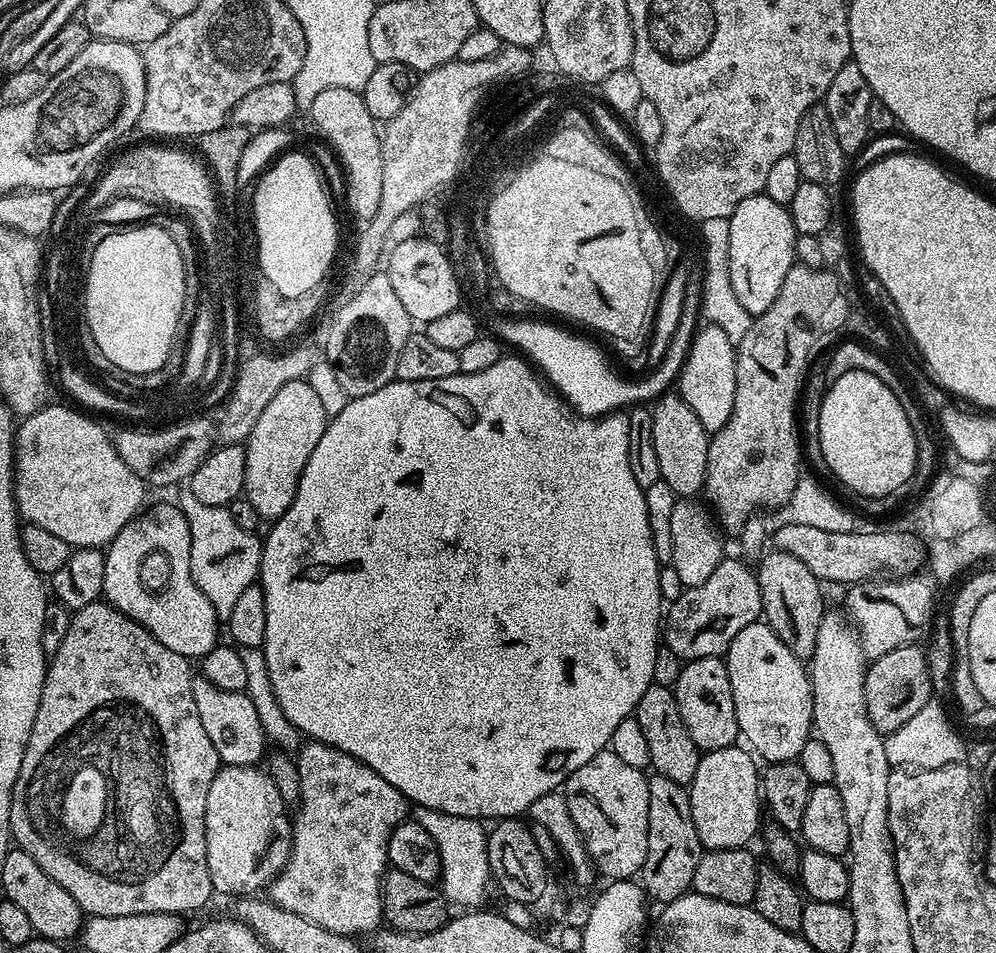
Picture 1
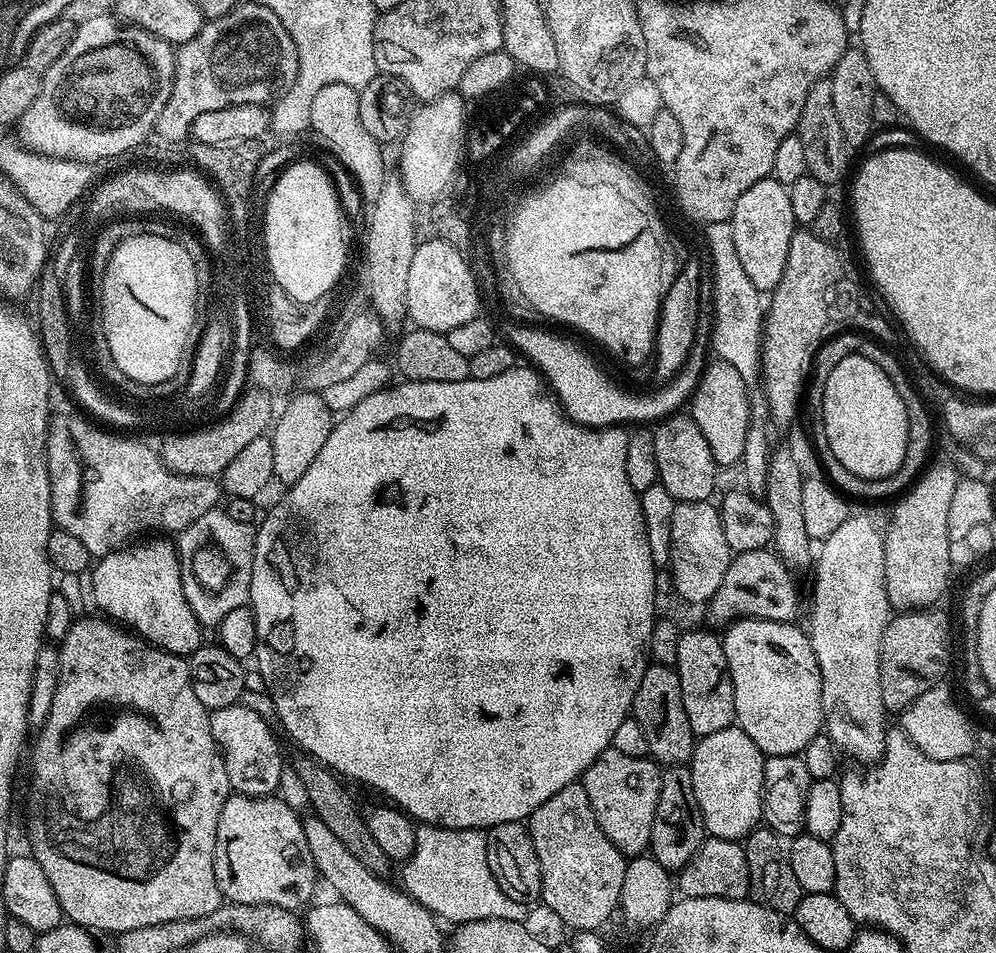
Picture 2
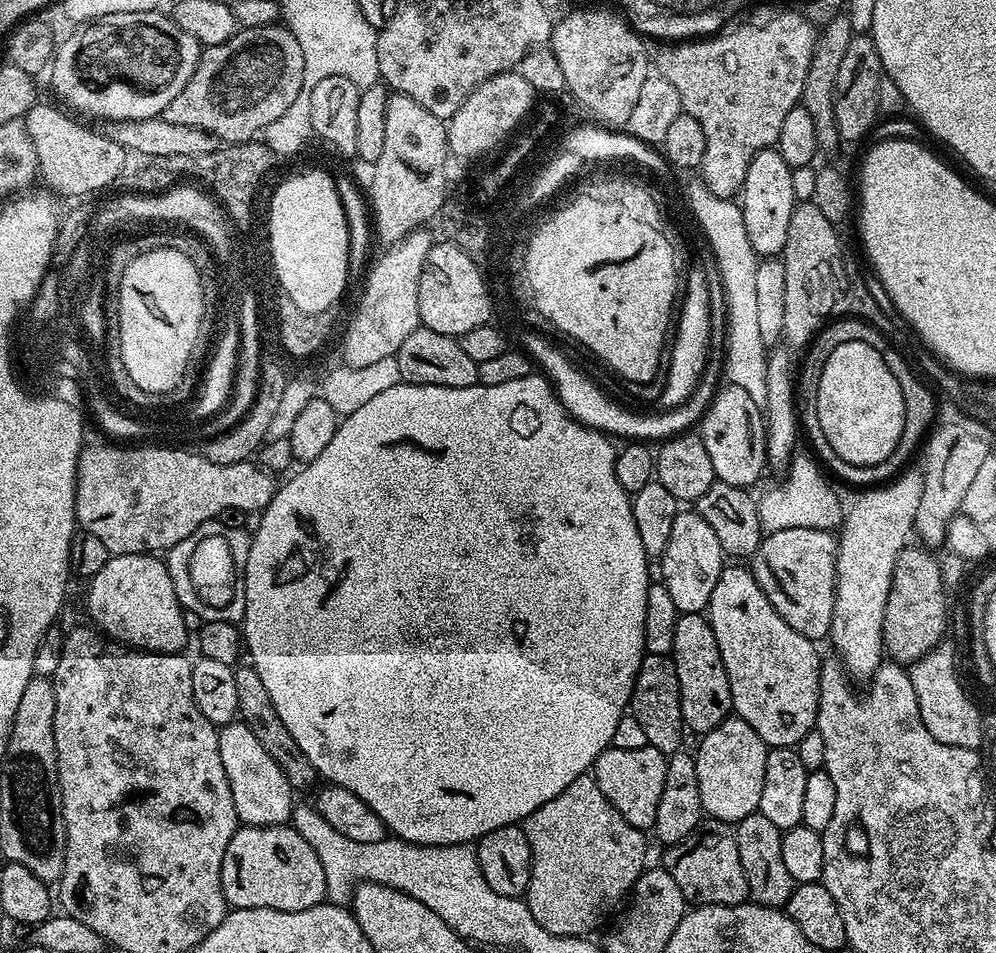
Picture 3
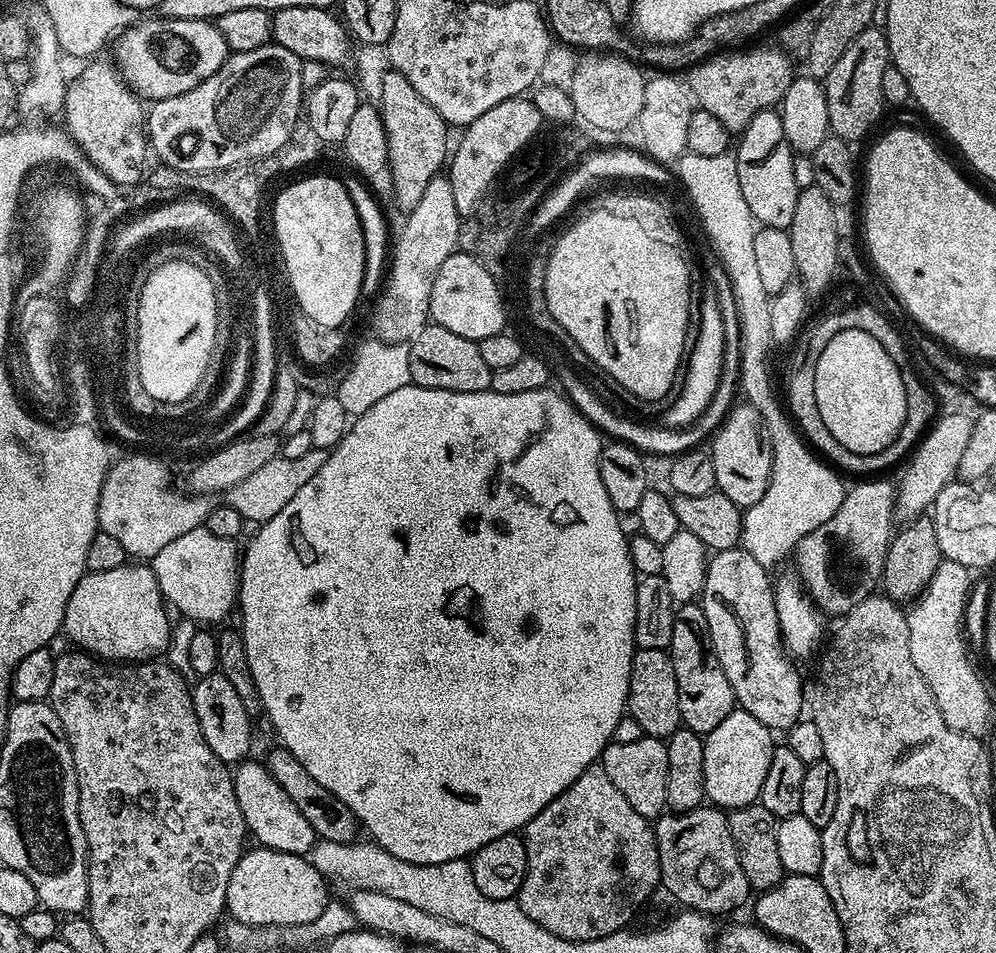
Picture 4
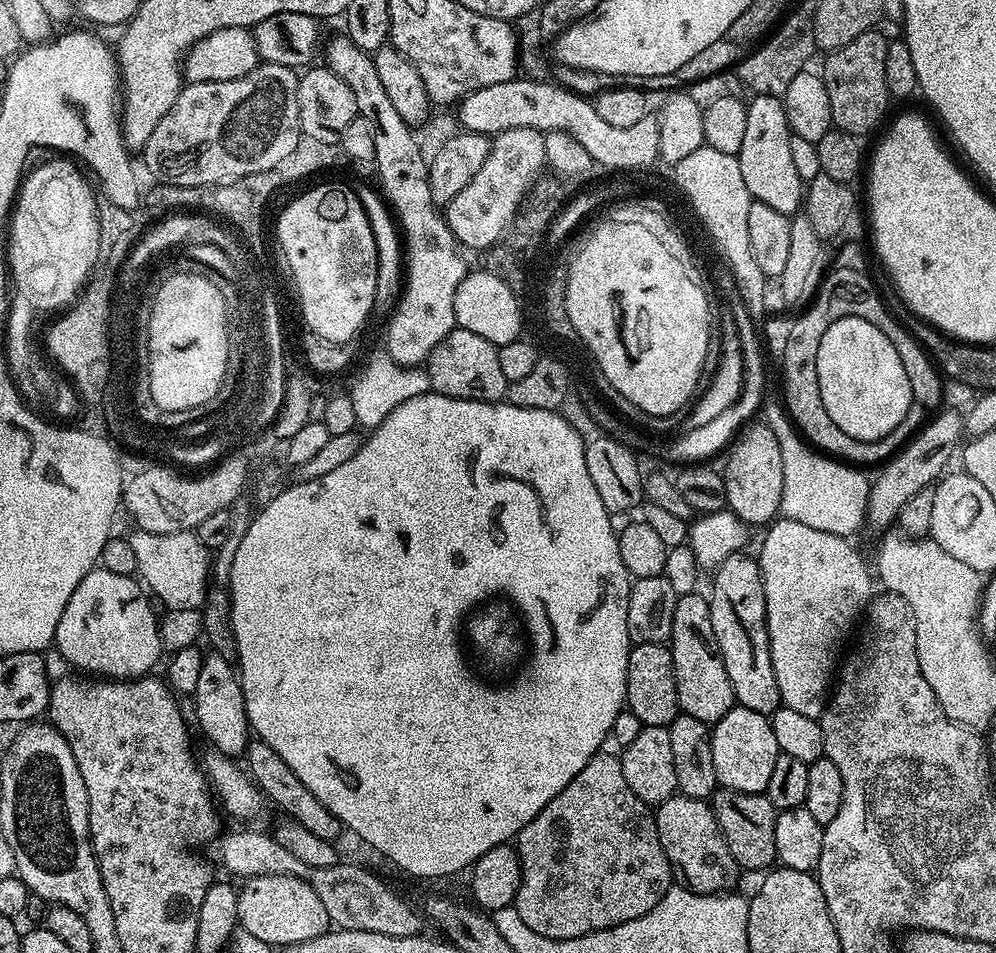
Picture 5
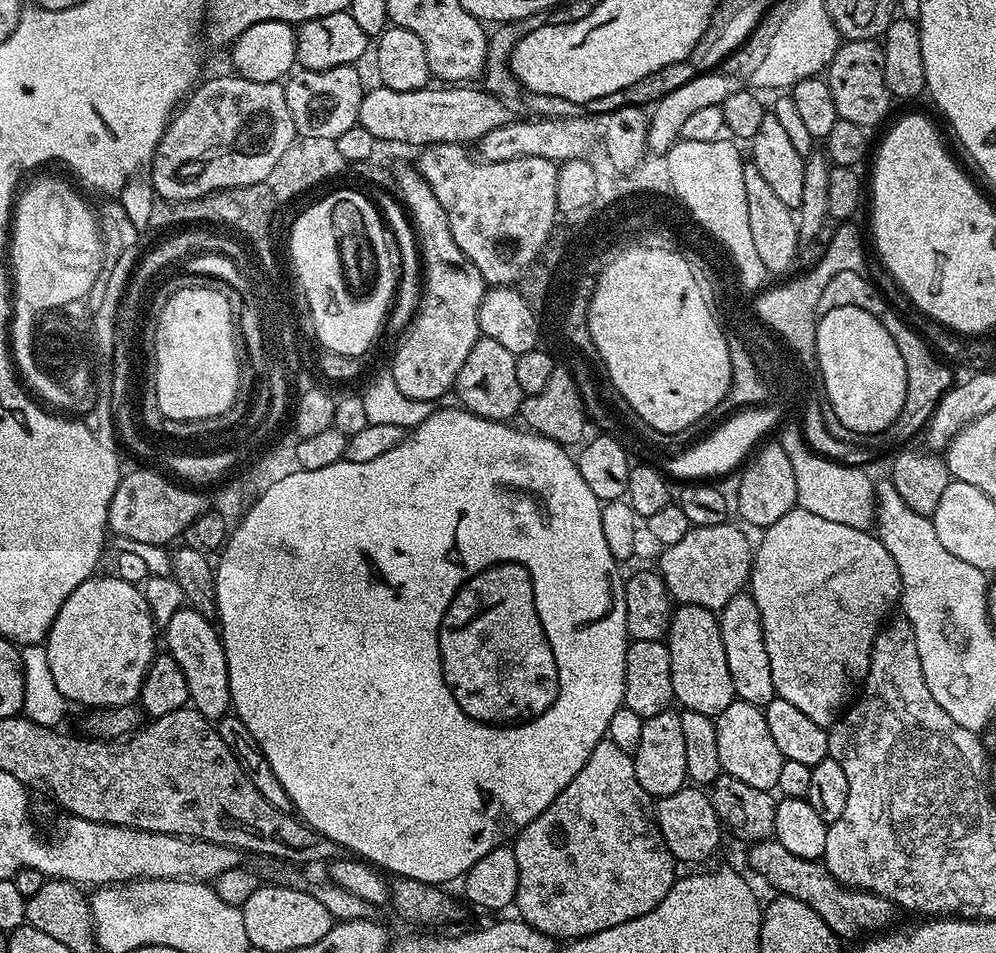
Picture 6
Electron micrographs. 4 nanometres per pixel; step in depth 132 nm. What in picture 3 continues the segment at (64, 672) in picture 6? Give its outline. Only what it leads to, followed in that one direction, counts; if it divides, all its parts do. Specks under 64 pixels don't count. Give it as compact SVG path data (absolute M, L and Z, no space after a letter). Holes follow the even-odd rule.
M122 554L109 555L106 566L98 570L88 581L88 597L84 604L88 607L88 616L93 625L103 635L127 646L132 650L146 652L179 652L185 651L188 644L188 624L184 621L185 609L180 607L180 599L174 590L174 582L168 573L167 563L159 555Z

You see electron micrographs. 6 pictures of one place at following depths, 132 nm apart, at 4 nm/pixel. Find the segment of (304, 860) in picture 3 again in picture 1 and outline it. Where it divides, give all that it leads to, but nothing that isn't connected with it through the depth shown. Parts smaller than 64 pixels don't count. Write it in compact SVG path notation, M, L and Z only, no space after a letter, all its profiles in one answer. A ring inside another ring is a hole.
M222 766L217 770L214 782L210 782L210 794L206 794L206 818L204 819L206 822L206 862L210 870L210 882L217 893L225 892L228 896L234 896L233 898L241 898L259 893L259 888L267 889L271 885L278 873L286 866L288 856L292 853L292 826L289 813L287 816L284 811L286 811L286 805L282 794L278 794L278 786L274 786L274 782L263 767Z

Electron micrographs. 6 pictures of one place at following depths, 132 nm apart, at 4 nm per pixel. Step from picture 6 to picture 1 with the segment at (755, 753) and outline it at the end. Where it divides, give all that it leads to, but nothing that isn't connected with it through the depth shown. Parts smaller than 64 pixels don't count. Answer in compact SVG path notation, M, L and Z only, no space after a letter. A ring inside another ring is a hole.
M744 746L723 748L701 755L698 770L688 788L694 830L698 830L701 849L730 850L751 845L751 840L760 828L760 812L762 816L761 773L758 768L756 772L755 763L757 761L753 753Z

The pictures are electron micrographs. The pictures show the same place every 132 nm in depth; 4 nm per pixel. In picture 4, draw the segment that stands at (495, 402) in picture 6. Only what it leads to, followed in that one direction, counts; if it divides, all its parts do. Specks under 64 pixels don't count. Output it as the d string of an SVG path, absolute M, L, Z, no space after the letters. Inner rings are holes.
M427 323L420 334L408 344L410 378L419 388L450 390L451 392L487 392L492 386L493 370L482 359L477 341L453 334L446 326Z

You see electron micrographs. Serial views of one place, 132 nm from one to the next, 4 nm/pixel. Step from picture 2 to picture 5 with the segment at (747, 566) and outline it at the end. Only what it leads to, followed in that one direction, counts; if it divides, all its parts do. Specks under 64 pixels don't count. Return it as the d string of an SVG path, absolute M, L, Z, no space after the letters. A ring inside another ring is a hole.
M943 412L936 414L941 416L934 417L932 421L929 419L923 425L925 428L921 432L919 429L908 443L883 465L884 473L874 480L868 490L866 520L869 525L873 524L874 527L880 528L879 530L891 529L897 523L902 506L906 506L906 502L910 502L910 498L923 488L932 488L945 475L949 467L948 459L951 458L956 443L957 448L961 443L960 436L962 437L964 432L965 417L961 413L959 416L956 412Z

